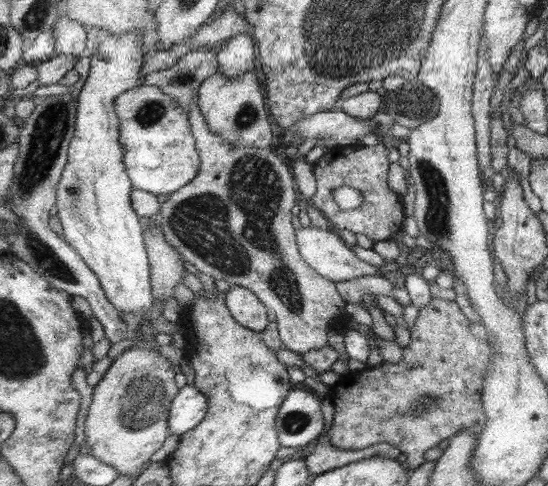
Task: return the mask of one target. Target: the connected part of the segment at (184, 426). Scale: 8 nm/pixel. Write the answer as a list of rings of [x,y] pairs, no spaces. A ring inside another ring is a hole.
[[[183,385],[169,407],[169,431],[181,436],[193,430],[208,414],[208,399],[198,388]]]

